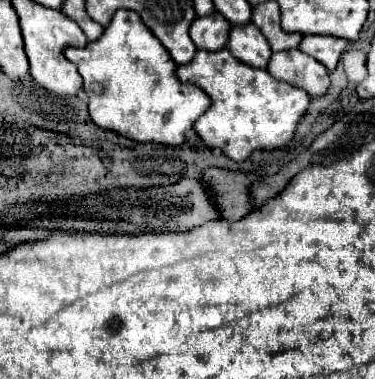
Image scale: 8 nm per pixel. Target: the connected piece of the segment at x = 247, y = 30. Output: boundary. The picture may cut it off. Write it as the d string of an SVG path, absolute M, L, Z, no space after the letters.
M253 23L231 27L231 37L229 37L227 49L239 61L243 61L251 67L259 67L259 69L265 69L273 55L267 39Z

